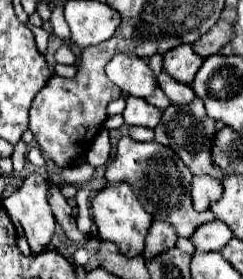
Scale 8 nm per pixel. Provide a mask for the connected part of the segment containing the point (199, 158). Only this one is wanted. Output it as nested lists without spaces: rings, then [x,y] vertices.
[[[194,96],[192,104],[172,104],[162,112],[160,124],[154,128],[156,132],[156,142],[162,146],[172,148],[182,160],[184,164],[192,170],[192,174],[200,174],[200,172],[208,172],[210,176],[216,176],[216,180],[220,180],[220,176],[224,174],[212,160],[212,140],[216,136],[216,120],[212,120],[206,110],[204,104],[198,96]]]

